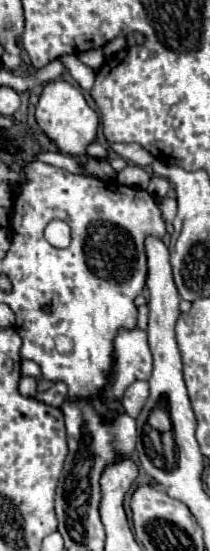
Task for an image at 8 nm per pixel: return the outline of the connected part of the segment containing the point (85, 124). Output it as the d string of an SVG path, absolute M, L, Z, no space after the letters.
M50 81L46 83L40 101L36 105L36 121L42 127L42 131L48 135L48 139L62 151L74 157L86 157L86 145L90 145L96 139L98 131L98 115L94 109L88 107L82 91L68 81Z

